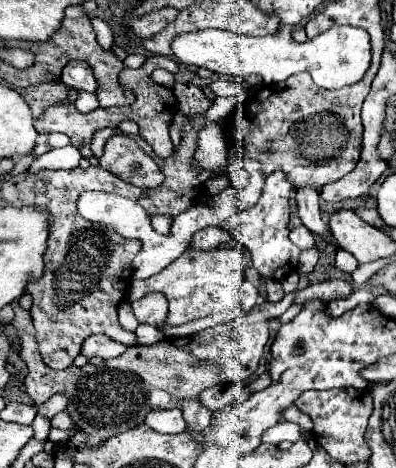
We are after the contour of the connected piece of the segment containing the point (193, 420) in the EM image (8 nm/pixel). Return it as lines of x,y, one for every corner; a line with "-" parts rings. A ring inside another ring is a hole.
183,402
181,410
183,410
183,416
185,416
187,428
191,432
199,434
199,432
203,432
209,426
211,412
207,408
203,408
199,402

